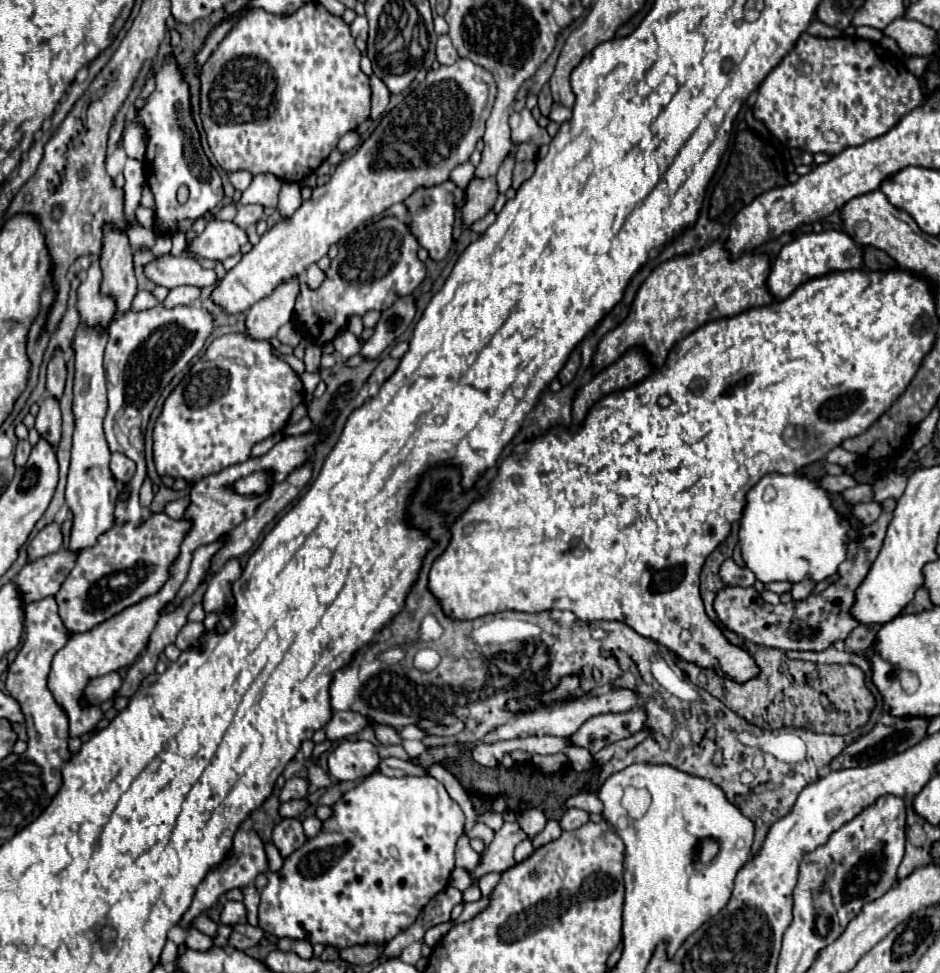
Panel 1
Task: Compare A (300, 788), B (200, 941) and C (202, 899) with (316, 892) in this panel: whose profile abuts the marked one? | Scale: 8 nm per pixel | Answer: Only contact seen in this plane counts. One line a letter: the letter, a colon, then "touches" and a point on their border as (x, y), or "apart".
A: apart
B: apart
C: touches (258, 909)

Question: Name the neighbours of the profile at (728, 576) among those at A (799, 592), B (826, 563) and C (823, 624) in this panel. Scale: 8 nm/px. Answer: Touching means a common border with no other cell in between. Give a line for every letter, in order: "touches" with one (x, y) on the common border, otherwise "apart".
A: apart
B: touches (751, 571)
C: touches (739, 585)

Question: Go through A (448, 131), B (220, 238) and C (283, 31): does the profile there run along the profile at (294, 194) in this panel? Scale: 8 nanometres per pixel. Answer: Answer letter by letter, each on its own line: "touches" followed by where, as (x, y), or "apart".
A: touches (293, 213)
B: apart
C: touches (291, 181)

